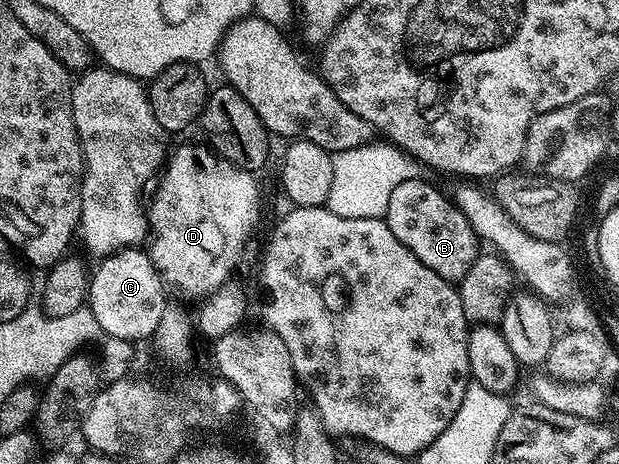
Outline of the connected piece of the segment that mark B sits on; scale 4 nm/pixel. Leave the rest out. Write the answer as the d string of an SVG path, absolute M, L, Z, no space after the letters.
M417 176L410 180L402 180L398 188L390 196L386 224L430 272L438 272L447 282L459 284L470 264L474 264L478 253L478 239L470 224L451 197L448 198L436 186L423 182Z

